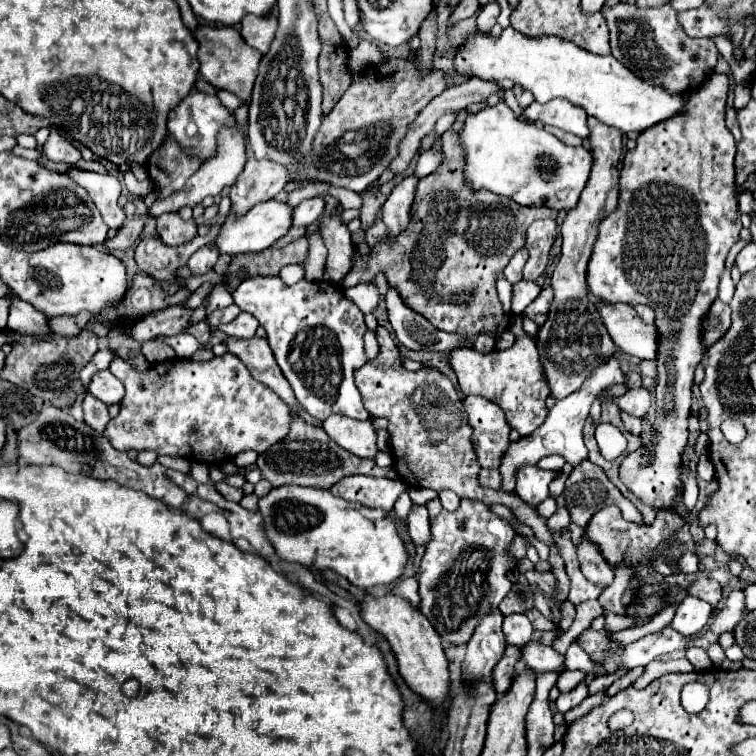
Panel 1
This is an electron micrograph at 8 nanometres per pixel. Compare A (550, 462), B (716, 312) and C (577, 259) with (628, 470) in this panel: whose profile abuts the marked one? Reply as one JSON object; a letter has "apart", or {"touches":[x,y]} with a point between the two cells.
{"A":"apart","B":{"touches":[702,321]},"C":{"touches":[598,232]}}

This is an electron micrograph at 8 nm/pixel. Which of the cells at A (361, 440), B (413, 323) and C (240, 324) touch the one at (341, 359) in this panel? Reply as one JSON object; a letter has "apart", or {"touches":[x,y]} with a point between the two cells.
{"A":{"touches":[348,416]},"B":"apart","C":{"touches":[252,314]}}

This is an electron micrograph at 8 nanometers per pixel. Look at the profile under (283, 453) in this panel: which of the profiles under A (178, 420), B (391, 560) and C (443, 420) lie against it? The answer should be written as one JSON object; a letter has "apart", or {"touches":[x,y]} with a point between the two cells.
{"A":{"touches":[280,439]},"B":{"touches":[302,486]},"C":{"touches":[395,472]}}

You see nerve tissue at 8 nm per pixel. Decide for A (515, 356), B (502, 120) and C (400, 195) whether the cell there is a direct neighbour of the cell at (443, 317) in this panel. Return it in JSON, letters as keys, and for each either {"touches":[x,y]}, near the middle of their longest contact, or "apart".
{"A":{"touches":[511,323]},"B":{"touches":[491,190]},"C":{"touches":[410,213]}}

